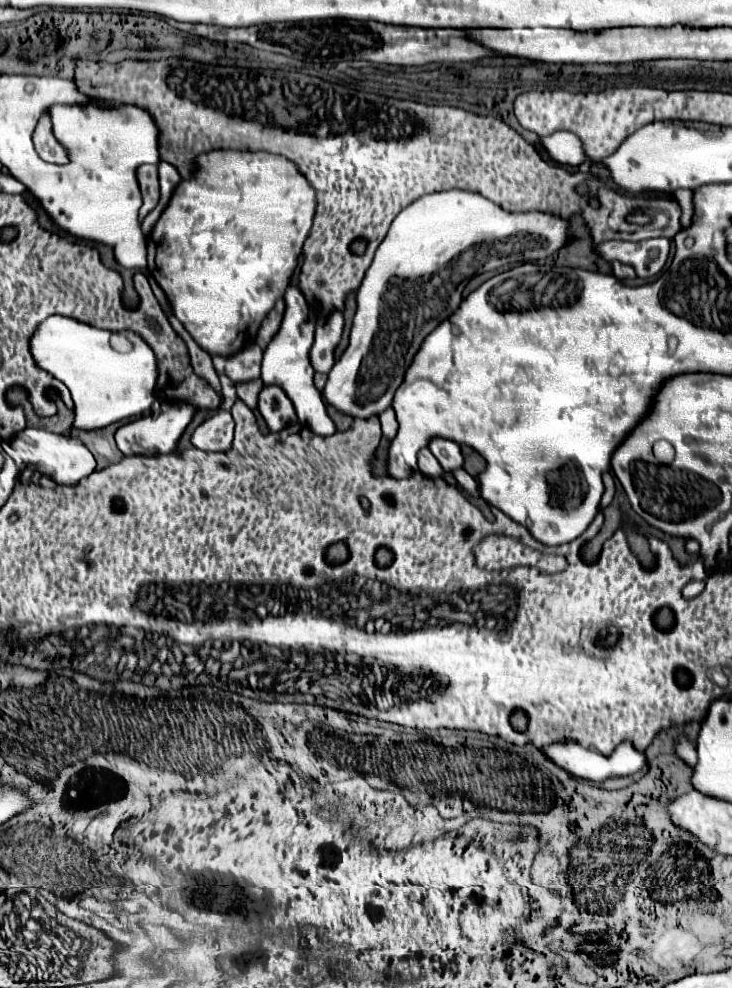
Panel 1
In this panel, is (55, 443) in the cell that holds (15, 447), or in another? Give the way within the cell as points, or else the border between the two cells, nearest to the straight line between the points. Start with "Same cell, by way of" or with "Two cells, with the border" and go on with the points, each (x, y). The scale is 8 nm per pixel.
Same cell, by way of (35, 452)

